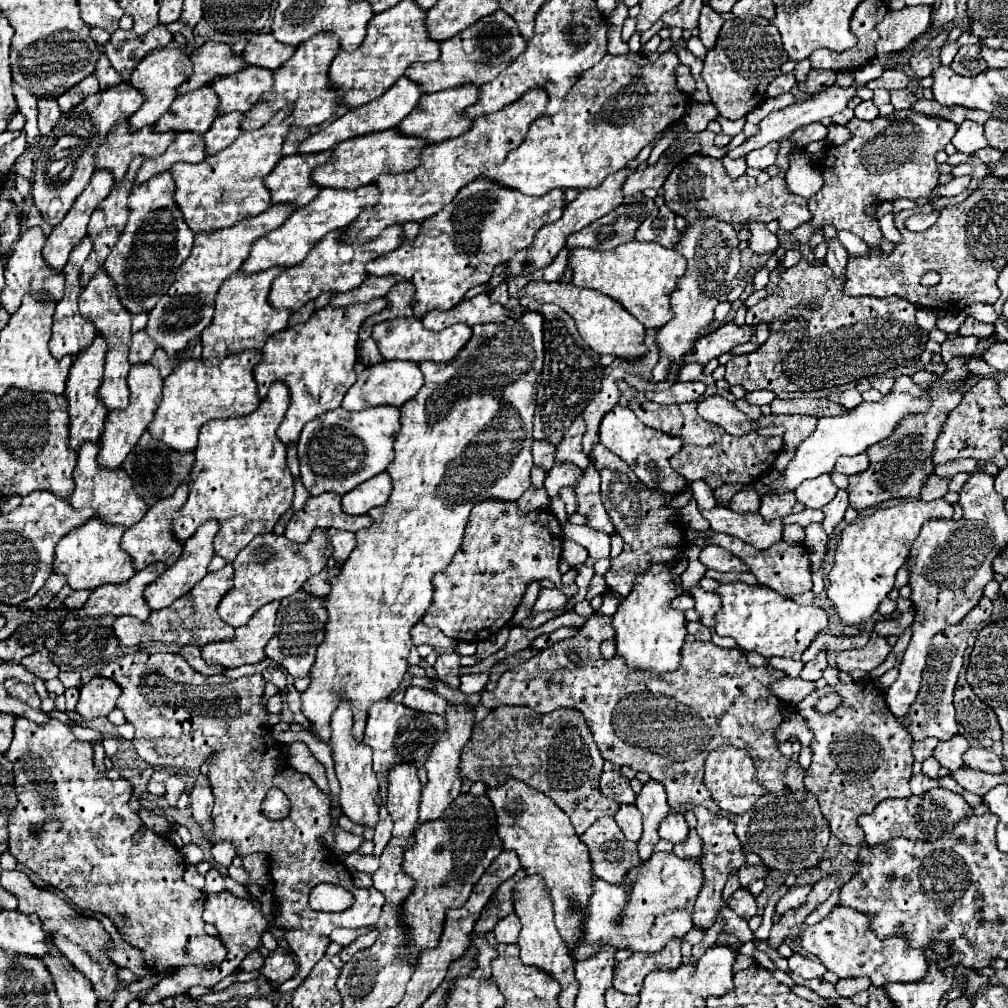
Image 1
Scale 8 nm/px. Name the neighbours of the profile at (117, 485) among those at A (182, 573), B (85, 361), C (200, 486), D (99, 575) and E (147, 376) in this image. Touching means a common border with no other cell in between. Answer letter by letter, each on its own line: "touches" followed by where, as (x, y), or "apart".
A: apart
B: touches (88, 441)
C: apart
D: touches (109, 525)
E: touches (99, 465)

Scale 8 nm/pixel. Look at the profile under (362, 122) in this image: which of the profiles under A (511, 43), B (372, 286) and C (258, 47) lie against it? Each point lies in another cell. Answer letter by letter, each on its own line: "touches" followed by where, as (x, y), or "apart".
A: touches (414, 83)
B: apart
C: apart

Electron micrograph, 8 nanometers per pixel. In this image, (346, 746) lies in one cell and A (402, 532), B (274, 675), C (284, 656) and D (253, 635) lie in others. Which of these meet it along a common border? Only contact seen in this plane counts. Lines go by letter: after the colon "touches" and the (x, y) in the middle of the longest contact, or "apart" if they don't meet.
A: touches (352, 720)
B: apart
C: apart
D: apart

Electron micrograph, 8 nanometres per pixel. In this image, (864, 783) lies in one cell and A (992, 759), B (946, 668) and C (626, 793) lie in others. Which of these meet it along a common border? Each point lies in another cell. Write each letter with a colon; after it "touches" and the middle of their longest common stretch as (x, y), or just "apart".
A: apart
B: touches (909, 732)
C: apart

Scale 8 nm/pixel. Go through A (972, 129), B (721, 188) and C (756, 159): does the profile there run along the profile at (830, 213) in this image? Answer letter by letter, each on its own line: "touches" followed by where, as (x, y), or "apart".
A: touches (954, 134)
B: touches (806, 222)
C: apart

